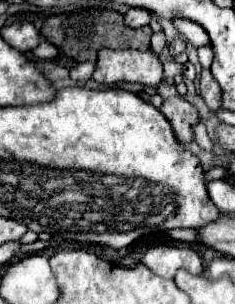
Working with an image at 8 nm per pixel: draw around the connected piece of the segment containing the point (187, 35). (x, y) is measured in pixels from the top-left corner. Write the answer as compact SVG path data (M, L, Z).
M175 19L173 23L175 23L177 31L183 35L183 39L189 41L191 45L203 47L209 43L209 35L205 33L205 29L199 23L195 23L191 19Z

